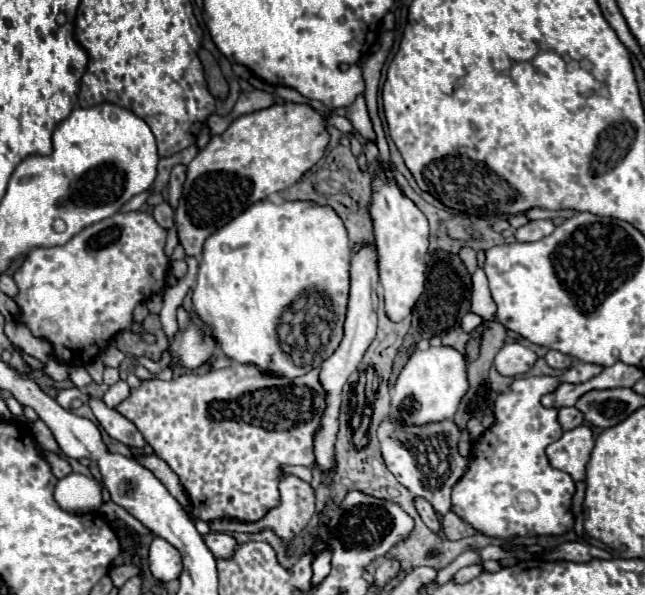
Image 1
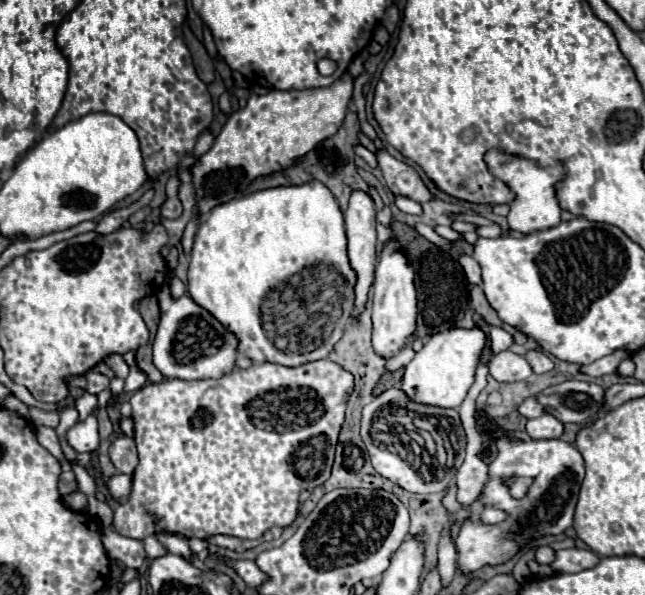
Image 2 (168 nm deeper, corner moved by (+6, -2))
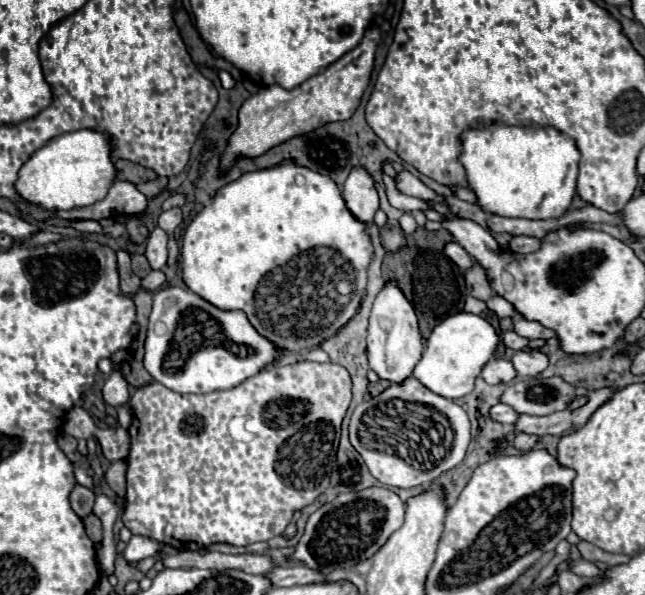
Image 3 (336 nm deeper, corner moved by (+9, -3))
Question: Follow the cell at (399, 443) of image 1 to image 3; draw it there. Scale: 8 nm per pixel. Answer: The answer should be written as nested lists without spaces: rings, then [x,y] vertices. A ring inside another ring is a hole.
[[[409,376],[353,410],[349,438],[353,448],[363,456],[369,472],[381,484],[415,488],[439,480],[465,458],[471,440],[469,428],[471,424],[463,408],[453,400],[435,396],[419,380]]]

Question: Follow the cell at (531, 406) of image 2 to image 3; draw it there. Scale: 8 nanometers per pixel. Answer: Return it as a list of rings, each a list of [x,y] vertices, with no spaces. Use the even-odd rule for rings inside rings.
[[[497,404],[495,408],[491,408],[491,418],[497,420],[497,422],[507,422],[507,424],[515,424],[519,420],[519,412],[513,410],[511,406],[507,404]]]

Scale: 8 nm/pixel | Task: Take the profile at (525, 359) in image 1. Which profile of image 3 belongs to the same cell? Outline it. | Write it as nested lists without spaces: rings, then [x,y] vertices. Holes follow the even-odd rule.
[[[493,358],[485,364],[481,376],[487,380],[487,384],[509,384],[511,380],[515,380],[517,370],[513,368],[511,360]]]

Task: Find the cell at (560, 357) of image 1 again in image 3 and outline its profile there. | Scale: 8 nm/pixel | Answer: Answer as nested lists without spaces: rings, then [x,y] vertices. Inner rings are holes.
[[[519,350],[511,362],[519,376],[537,376],[549,366],[549,358],[541,350]]]

